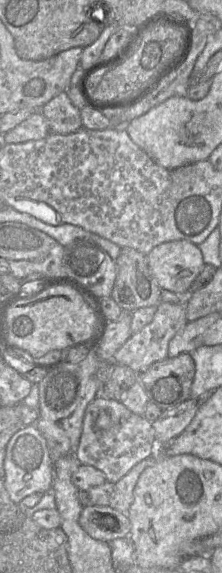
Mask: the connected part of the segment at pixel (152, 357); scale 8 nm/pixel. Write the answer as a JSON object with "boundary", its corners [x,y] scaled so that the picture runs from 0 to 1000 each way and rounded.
{"boundary":[[[833,517],[829,529],[721,527],[689,558],[626,579],[595,583],[514,618],[514,637],[572,639],[626,653],[667,644],[685,635],[757,625],[766,593],[842,562]]]}

